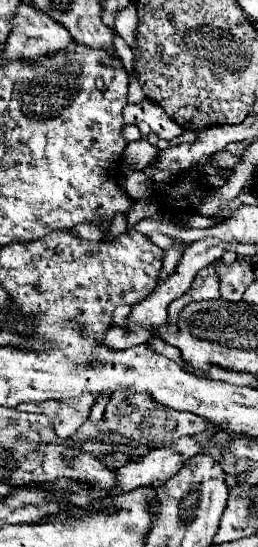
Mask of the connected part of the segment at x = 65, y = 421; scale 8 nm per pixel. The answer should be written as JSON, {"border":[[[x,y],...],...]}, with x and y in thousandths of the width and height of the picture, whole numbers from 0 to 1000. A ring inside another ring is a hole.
{"border":[[[318,720],[318,728],[264,728],[264,731],[178,731],[178,735],[101,735],[70,739],[78,753],[147,753],[178,757],[202,771],[202,782],[225,801],[271,801],[310,775],[326,775],[349,761],[349,746],[364,742],[357,720]]]}

